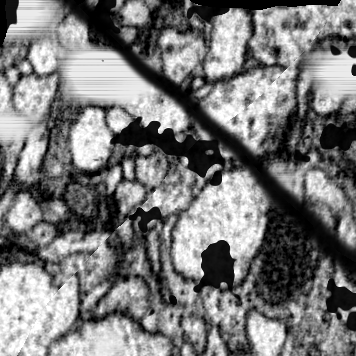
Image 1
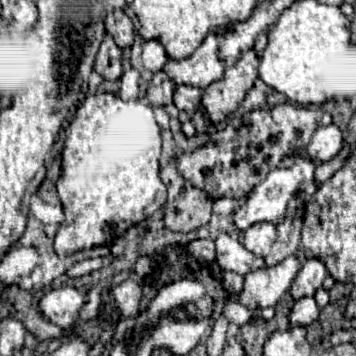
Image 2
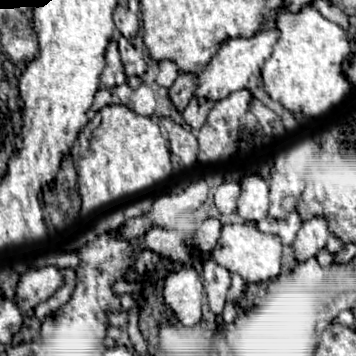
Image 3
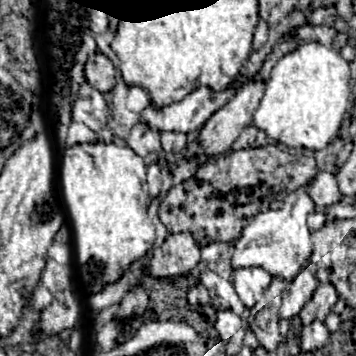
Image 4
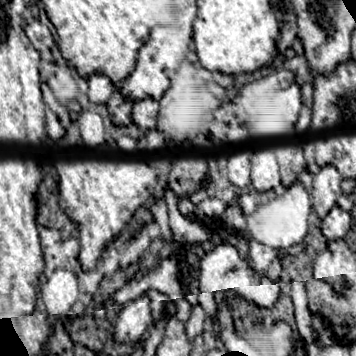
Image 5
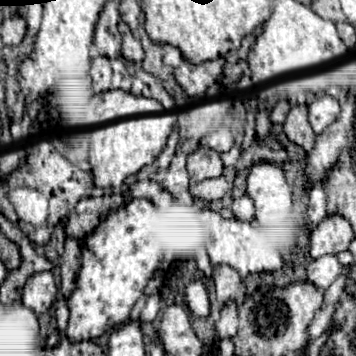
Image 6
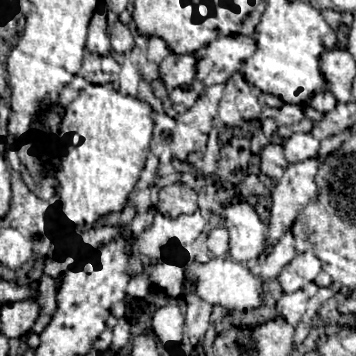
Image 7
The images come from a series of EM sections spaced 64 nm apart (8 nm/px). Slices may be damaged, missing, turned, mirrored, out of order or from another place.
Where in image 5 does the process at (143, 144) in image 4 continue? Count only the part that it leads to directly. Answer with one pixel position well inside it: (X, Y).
(121, 111)

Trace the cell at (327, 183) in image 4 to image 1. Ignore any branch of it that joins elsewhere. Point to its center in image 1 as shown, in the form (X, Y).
(26, 213)

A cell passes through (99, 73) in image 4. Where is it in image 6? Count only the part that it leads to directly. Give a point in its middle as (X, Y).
(132, 51)

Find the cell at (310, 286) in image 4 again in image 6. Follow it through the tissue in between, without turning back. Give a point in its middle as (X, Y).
(245, 247)

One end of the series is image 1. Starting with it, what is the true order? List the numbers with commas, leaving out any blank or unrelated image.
1, 6, 7, 3, 5, 2, 4

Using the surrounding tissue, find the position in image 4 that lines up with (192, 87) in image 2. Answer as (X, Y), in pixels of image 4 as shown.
(181, 129)

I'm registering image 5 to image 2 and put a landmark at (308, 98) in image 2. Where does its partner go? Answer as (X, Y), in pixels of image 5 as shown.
(257, 69)

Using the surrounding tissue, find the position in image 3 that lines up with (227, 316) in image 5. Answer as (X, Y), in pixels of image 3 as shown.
(146, 329)

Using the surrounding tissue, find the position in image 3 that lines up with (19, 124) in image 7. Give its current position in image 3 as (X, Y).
(38, 148)

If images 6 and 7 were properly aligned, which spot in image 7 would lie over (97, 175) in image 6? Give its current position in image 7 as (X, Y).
(69, 207)

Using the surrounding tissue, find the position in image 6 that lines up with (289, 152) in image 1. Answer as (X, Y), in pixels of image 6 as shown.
(62, 227)

